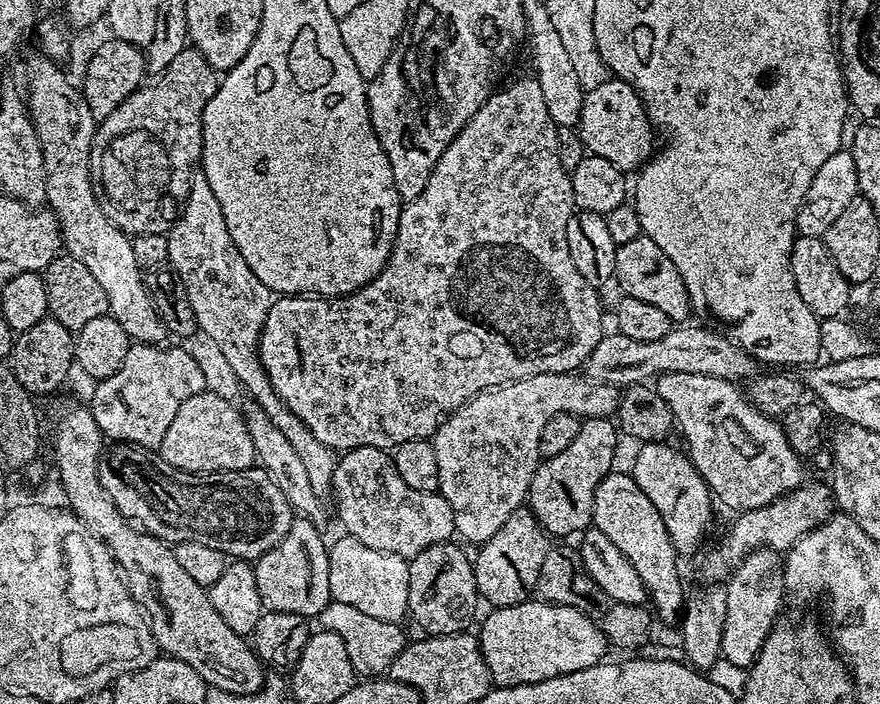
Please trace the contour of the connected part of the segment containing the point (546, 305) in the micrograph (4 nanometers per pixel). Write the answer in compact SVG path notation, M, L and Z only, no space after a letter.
M535 78L516 80L504 89L493 91L470 122L446 146L442 158L434 166L426 182L426 190L418 198L407 201L401 207L398 230L388 255L386 266L366 286L349 296L303 296L281 295L273 299L266 314L266 322L260 335L260 361L278 394L278 398L326 447L343 454L349 448L374 446L395 450L402 442L427 440L438 430L438 426L452 412L486 388L508 384L534 374L547 372L575 373L583 369L594 346L606 335L606 327L600 321L600 292L598 288L582 278L570 258L570 246L566 246L566 222L570 222L574 211L572 178L570 172L559 162L559 140L556 123L546 110L542 98L542 86Z

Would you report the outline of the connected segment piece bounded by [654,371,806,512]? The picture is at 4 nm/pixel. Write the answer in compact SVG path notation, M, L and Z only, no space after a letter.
M677 371L663 372L654 382L654 387L659 397L667 403L667 408L670 409L673 416L673 421L677 426L678 432L684 436L684 440L688 446L686 452L689 460L693 466L698 470L700 476L706 481L709 491L713 497L720 503L720 501L728 508L734 510L733 512L748 511L750 509L760 509L762 506L769 505L770 502L777 500L778 497L784 496L788 492L792 492L798 488L805 481L803 459L797 455L792 447L789 446L786 440L783 425L773 417L768 417L761 414L755 405L748 399L748 401L740 394L739 388L733 381L714 378L712 375L679 373Z

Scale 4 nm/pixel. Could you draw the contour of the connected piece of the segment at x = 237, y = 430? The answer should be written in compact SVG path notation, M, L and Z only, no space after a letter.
M205 390L186 398L182 406L178 406L178 414L174 414L174 422L166 429L158 449L159 456L170 466L183 472L207 474L209 472L241 472L256 464L256 451L254 442L250 438L247 419L239 412L230 401L216 392Z

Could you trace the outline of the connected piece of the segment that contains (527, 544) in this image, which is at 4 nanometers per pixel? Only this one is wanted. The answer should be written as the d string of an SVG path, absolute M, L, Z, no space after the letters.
M522 506L502 522L502 526L485 544L475 549L472 569L479 599L492 608L521 604L535 593L538 573L550 547L550 537L534 518L532 509Z

